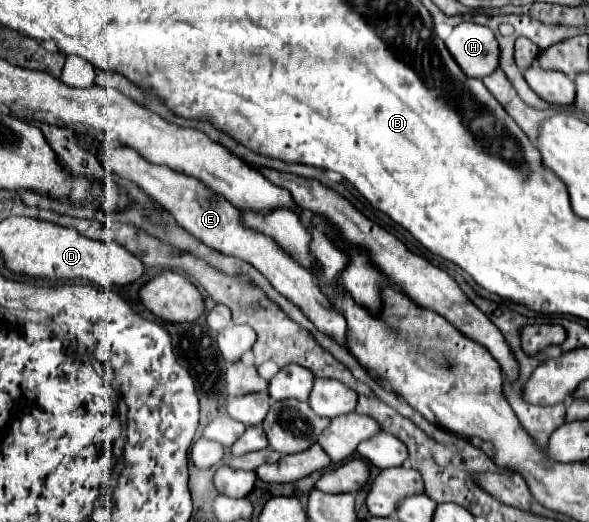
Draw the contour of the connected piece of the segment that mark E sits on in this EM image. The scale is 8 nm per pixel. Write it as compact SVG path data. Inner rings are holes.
M104 142L102 144L102 160L110 172L134 182L148 196L152 196L158 204L162 204L164 210L170 216L174 216L176 222L186 232L190 232L192 236L202 240L206 246L210 246L222 254L242 258L242 260L250 262L252 266L256 266L282 296L292 300L316 324L316 328L320 332L330 334L336 342L340 342L344 346L346 320L342 314L334 312L328 298L322 294L322 290L318 286L318 278L314 274L310 274L304 266L300 266L290 254L286 254L270 236L244 226L240 222L242 220L240 210L234 208L226 198L222 198L222 194L212 192L204 182L200 182L192 176L174 172L168 166L154 166L154 164L146 162L136 150L130 150L126 146Z

